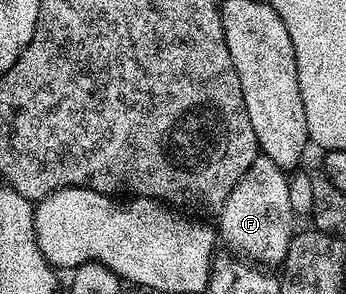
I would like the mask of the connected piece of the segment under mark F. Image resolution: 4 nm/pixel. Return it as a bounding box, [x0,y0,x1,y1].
[217,155,296,267]

